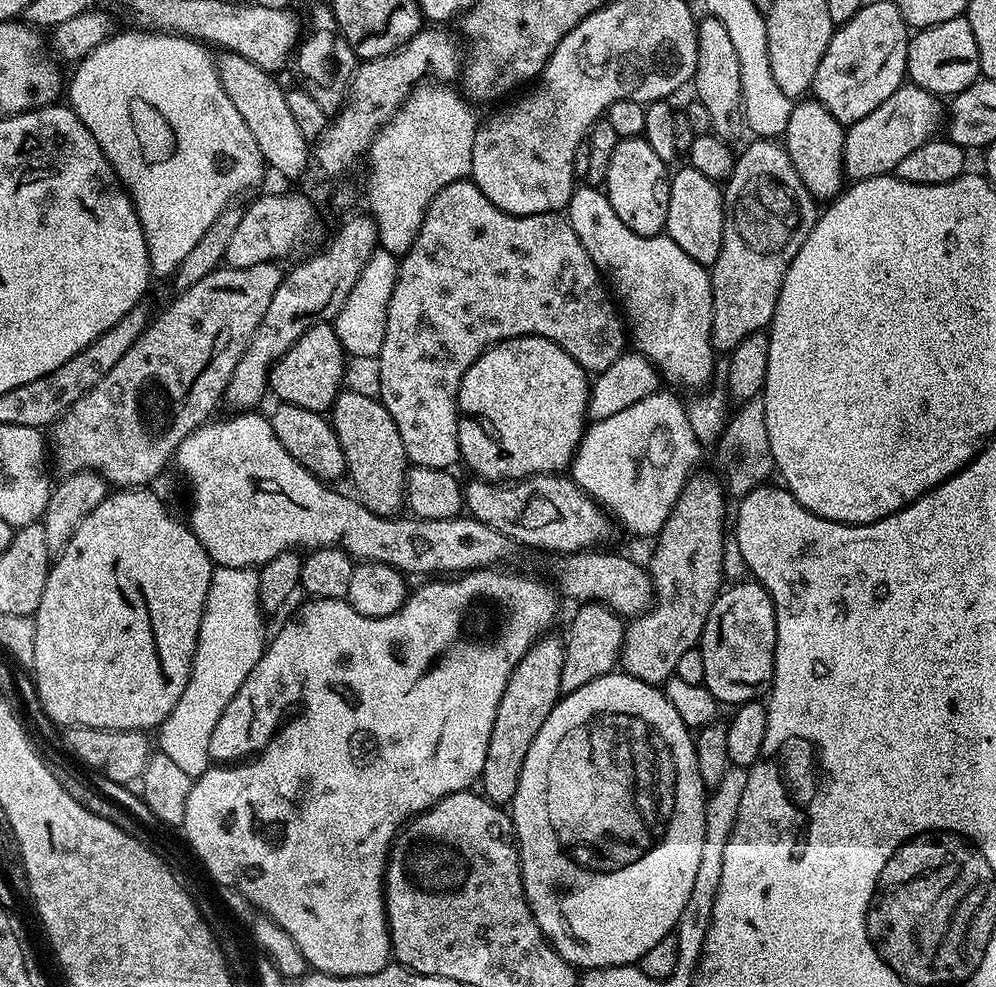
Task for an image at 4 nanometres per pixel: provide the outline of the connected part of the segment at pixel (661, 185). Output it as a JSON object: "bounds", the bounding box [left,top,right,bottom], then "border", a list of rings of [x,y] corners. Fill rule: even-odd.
{"bounds":[602,136,670,236],"border":[[[638,136],[622,138],[614,146],[614,154],[610,154],[610,166],[606,170],[602,188],[608,197],[610,206],[614,206],[614,214],[618,214],[618,218],[622,218],[622,222],[626,222],[626,226],[630,226],[630,230],[634,230],[634,234],[658,236],[665,231],[670,186],[669,165],[664,164],[662,158],[658,158],[658,154],[654,154],[654,150],[650,150],[650,146],[643,138]]]}

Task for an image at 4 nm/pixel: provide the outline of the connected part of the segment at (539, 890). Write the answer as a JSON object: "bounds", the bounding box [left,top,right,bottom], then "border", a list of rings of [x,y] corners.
{"bounds":[510,670,706,970],"border":[[[613,670],[602,678],[594,678],[594,682],[586,682],[582,690],[561,695],[554,710],[550,710],[550,718],[542,722],[542,730],[538,730],[534,742],[530,742],[526,762],[522,762],[522,778],[518,778],[518,790],[510,805],[510,815],[528,905],[542,934],[565,962],[580,970],[613,968],[627,964],[636,966],[646,954],[646,950],[654,950],[654,946],[658,946],[662,938],[677,931],[680,915],[688,904],[690,890],[694,887],[694,877],[698,874],[704,837],[705,803],[706,789],[698,774],[693,733],[686,726],[686,722],[678,718],[678,710],[670,706],[657,685],[642,682],[623,670]]]}

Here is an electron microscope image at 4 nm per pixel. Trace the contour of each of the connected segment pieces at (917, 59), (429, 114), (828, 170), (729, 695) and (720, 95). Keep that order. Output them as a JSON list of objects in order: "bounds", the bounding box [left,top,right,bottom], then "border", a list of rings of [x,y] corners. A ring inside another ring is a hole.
[{"bounds":[907,15,980,98],"border":[[[967,15],[919,29],[908,41],[907,79],[928,92],[935,92],[941,98],[951,98],[969,88],[980,75],[978,42],[974,42],[974,30],[970,30]]]},{"bounds":[366,82,478,257],"border":[[[436,82],[417,84],[404,99],[404,105],[385,124],[381,124],[380,132],[372,140],[366,153],[369,208],[367,211],[376,223],[379,247],[385,248],[394,257],[405,256],[414,244],[414,238],[418,236],[418,230],[432,199],[446,186],[450,186],[450,182],[466,180],[472,175],[478,119],[476,120],[475,114],[472,113],[473,105],[457,89],[456,92],[452,86],[441,86]]]},{"bounds":[782,98,845,202],"border":[[[804,98],[793,103],[790,122],[784,131],[782,144],[798,174],[798,178],[802,178],[802,186],[806,186],[808,193],[817,202],[831,201],[839,196],[845,187],[845,131],[845,125],[839,124],[816,99]]]},{"bounds":[698,578,776,706],"border":[[[748,578],[733,584],[736,584],[733,588],[725,587],[717,596],[714,606],[710,606],[698,647],[705,667],[704,687],[710,690],[710,694],[714,694],[721,705],[739,706],[747,704],[749,700],[760,700],[772,683],[776,661],[776,611],[768,591],[755,580]]]},{"bounds":[690,18,745,141],"border":[[[711,18],[701,19],[696,25],[696,33],[698,34],[698,62],[696,72],[690,81],[691,87],[696,87],[695,99],[709,114],[711,131],[722,140],[735,141],[735,136],[745,131],[742,70],[738,66],[738,54],[722,22]]]}]

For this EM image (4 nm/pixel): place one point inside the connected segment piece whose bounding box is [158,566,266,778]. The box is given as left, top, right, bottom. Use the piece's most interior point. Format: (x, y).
(231, 638)

